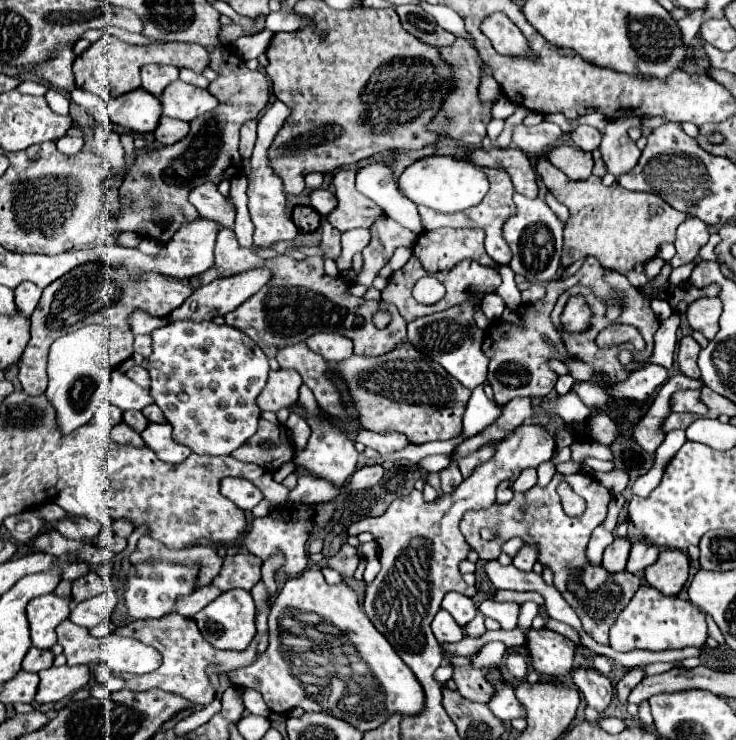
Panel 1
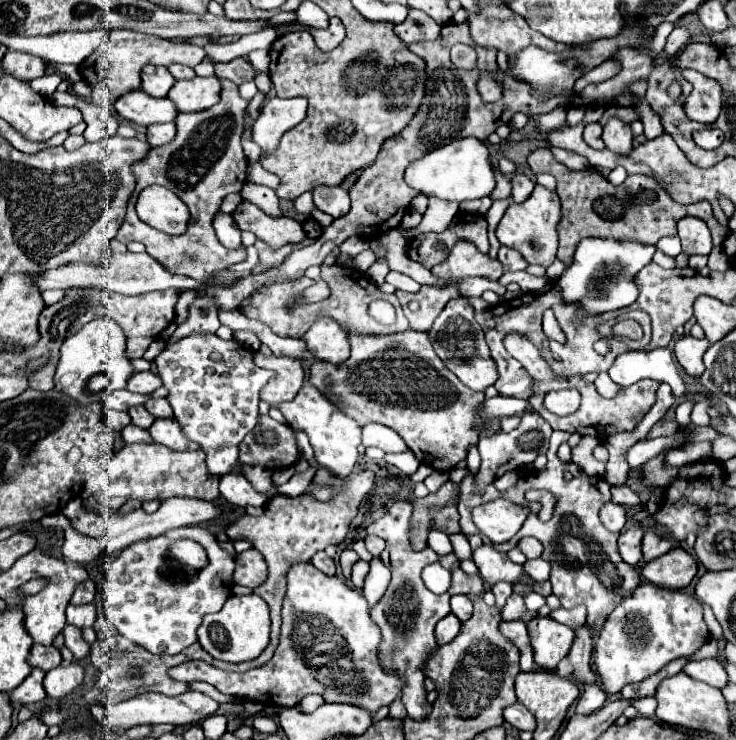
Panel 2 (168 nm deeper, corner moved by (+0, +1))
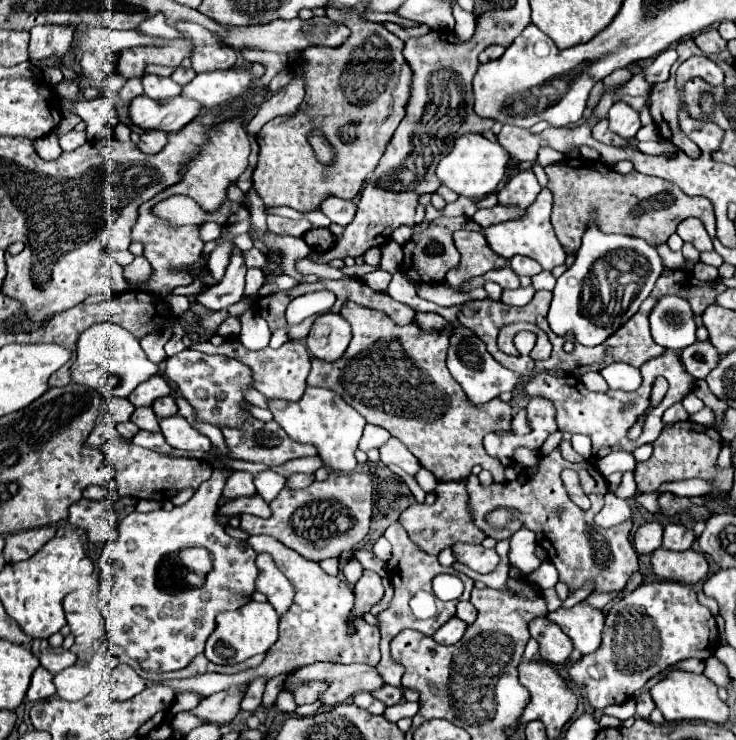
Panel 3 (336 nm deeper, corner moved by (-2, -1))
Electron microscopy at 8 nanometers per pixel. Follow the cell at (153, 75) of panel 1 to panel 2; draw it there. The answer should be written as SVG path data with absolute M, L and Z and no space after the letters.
M144 66L142 70L142 90L148 92L150 96L162 98L168 94L168 90L174 84L174 76L170 74L170 70L166 66Z

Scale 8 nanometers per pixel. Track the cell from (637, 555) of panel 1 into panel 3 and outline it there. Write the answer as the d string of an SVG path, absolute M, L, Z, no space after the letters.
M668 524L664 530L664 542L662 548L668 550L690 550L696 536L692 528L686 528L682 524Z

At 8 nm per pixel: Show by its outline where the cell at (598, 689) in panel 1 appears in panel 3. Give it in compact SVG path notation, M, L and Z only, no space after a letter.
M576 604L572 608L558 608L556 612L548 612L548 620L556 622L574 642L574 648L578 648L582 654L590 654L600 646L600 634L604 628L604 612L600 608L594 608L590 604Z

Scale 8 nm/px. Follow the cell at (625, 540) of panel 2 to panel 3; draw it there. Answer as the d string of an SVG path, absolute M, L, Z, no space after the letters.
M648 522L636 530L634 548L638 554L652 554L656 548L662 546L664 526L658 522Z

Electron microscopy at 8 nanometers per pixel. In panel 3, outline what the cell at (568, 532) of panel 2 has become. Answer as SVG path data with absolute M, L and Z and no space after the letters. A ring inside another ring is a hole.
M556 448L550 454L540 456L534 468L524 468L514 482L492 484L484 488L480 486L478 478L472 474L468 476L466 484L468 484L468 494L470 494L470 508L472 508L478 528L486 530L486 534L496 540L510 538L514 530L522 526L536 532L536 542L546 550L550 562L556 566L560 574L560 582L566 582L570 586L570 592L578 590L586 580L594 580L596 592L612 592L612 590L622 592L628 578L638 570L638 554L634 552L632 542L630 542L632 520L626 520L626 524L618 524L608 530L594 524L594 516L604 506L604 494L608 490L608 484L604 476L590 462L578 462L578 464L566 462L560 456L560 450ZM564 468L572 468L578 472L580 484L592 502L590 510L580 510L568 498L566 488L560 480L560 472ZM498 504L510 504L518 512L512 524L504 528L494 528L486 522L486 516L492 510L496 510Z

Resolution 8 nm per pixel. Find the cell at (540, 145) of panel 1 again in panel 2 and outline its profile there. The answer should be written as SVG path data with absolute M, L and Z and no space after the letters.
M558 104L552 112L540 114L540 118L536 122L536 128L538 132L547 133L564 126L564 124L566 124L566 104Z

